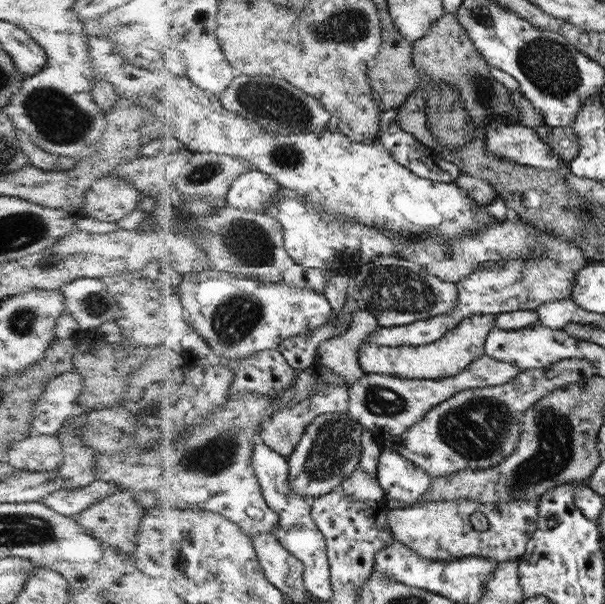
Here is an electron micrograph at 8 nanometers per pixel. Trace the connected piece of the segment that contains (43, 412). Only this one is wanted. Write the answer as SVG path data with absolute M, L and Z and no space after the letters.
M75 370L59 374L48 383L40 398L34 401L31 428L36 435L56 436L63 424L78 409L82 376Z

